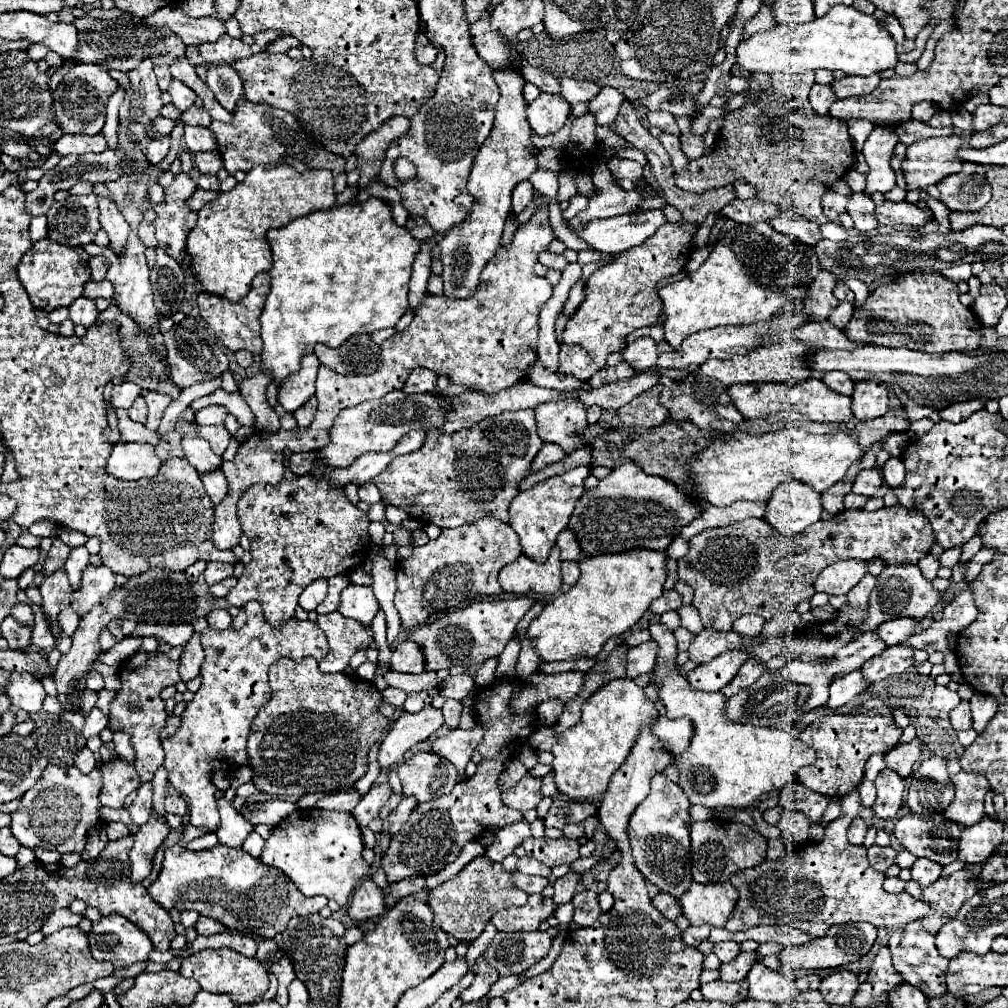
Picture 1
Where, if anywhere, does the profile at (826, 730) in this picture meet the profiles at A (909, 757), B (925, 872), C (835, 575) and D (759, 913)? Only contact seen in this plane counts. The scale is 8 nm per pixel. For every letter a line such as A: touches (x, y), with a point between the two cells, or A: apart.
A: touches (891, 749)
B: apart
C: apart
D: touches (848, 793)

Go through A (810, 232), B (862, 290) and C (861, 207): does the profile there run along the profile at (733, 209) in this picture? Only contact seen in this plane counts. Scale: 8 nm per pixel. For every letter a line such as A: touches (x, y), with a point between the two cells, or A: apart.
A: touches (774, 216)
B: apart
C: apart

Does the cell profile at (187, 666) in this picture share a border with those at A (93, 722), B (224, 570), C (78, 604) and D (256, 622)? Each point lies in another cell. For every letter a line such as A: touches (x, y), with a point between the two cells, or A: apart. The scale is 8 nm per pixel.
A: apart
B: apart
C: apart
D: touches (203, 654)

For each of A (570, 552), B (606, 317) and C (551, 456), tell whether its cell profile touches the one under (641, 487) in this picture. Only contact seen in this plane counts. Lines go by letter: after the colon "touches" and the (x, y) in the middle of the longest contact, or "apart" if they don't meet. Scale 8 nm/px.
A: touches (576, 540)
B: apart
C: apart

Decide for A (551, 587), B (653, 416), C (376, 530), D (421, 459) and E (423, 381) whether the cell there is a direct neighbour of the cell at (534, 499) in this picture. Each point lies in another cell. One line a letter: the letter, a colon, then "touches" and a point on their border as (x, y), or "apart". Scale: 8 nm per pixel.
A: touches (535, 560)
B: apart
C: apart
D: touches (509, 506)
E: apart

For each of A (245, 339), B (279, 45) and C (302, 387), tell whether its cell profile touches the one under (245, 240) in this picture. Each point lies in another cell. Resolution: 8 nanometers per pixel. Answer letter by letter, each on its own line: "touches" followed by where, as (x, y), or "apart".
A: touches (231, 300)
B: apart
C: apart

